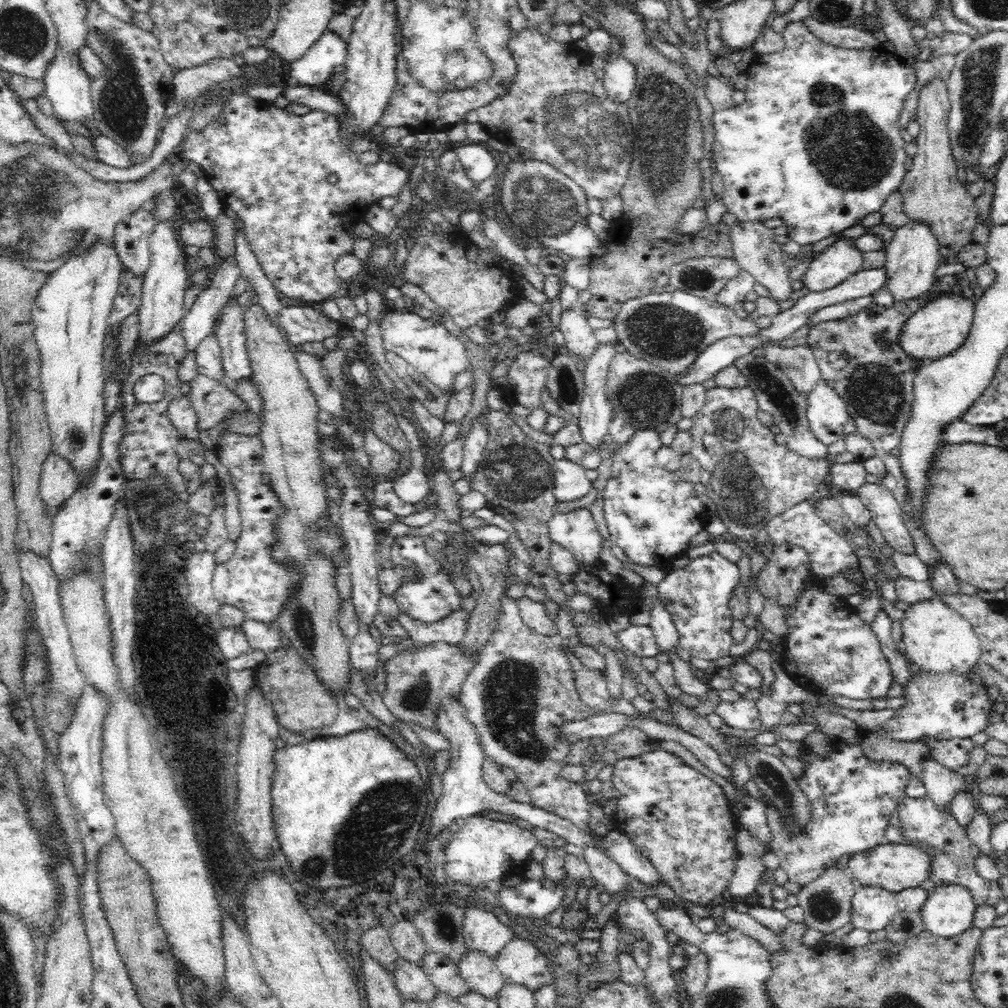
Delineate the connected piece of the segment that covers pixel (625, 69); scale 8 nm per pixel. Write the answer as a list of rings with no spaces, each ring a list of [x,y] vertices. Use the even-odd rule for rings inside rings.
[[[617,54],[606,59],[604,72],[603,85],[609,100],[616,102],[630,100],[637,81],[637,68],[621,54]]]

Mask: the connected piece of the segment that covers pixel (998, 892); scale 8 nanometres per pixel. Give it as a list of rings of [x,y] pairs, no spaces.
[[[924,795],[922,798],[910,798],[904,797],[898,803],[897,815],[899,816],[901,823],[899,824],[900,834],[907,838],[907,840],[913,840],[919,844],[919,848],[922,849],[931,858],[931,867],[928,878],[930,882],[934,882],[935,886],[948,886],[948,885],[962,885],[968,892],[971,892],[974,903],[977,906],[996,906],[1000,900],[1004,900],[1004,894],[1000,885],[997,882],[986,880],[978,874],[975,869],[976,856],[980,854],[980,849],[976,844],[968,839],[966,833],[966,827],[960,826],[958,820],[952,815],[952,808],[950,805],[946,805],[945,809],[938,809],[936,803]]]

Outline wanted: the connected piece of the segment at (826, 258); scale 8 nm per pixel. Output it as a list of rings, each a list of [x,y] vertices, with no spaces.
[[[839,238],[827,246],[812,262],[802,283],[811,292],[822,292],[845,282],[862,269],[862,251],[852,245],[852,239]]]

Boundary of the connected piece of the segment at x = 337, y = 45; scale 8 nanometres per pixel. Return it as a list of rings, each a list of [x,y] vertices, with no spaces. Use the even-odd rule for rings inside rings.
[[[326,29],[302,58],[290,64],[288,79],[300,86],[315,87],[332,78],[334,68],[345,64],[347,42]]]

